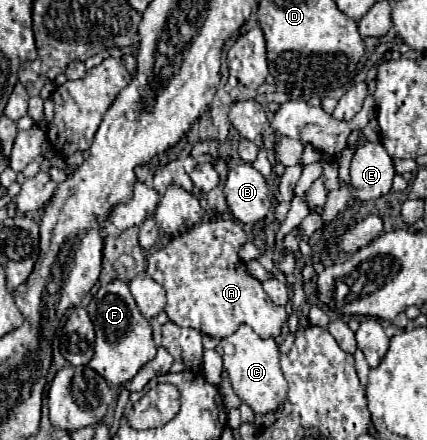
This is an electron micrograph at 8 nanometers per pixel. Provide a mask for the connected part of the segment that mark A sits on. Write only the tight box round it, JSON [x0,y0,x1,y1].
[148,215,288,339]

